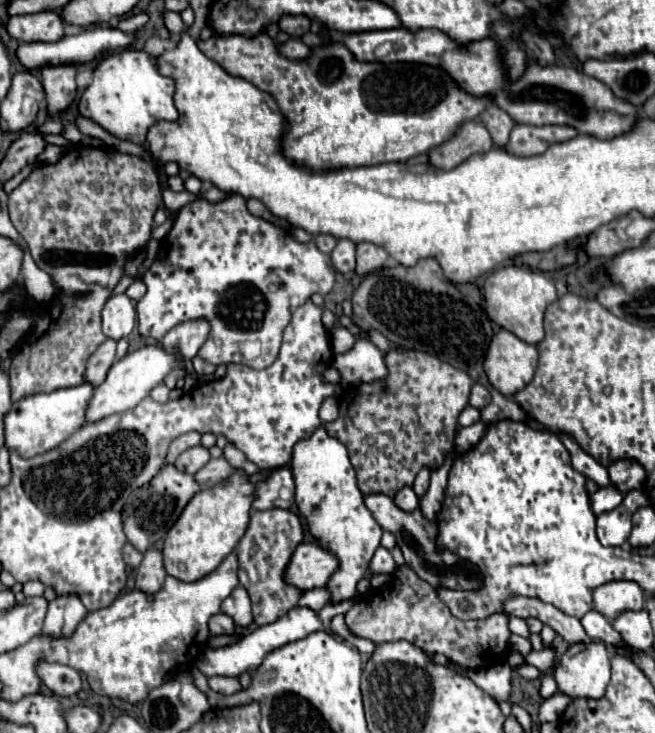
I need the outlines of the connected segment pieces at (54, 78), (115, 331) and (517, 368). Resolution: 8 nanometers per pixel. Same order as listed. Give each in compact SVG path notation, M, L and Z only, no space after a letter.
M64 64L64 66L44 66L42 72L42 86L46 92L48 116L56 118L70 108L76 98L76 76L78 66Z
M126 294L112 296L102 310L102 332L106 338L126 338L136 324L136 308Z
M500 330L488 348L484 370L490 384L504 396L514 396L532 382L536 372L536 346L522 342L508 330Z

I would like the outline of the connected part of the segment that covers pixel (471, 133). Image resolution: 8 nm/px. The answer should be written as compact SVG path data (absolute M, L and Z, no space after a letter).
M478 120L464 122L460 130L444 144L430 150L430 164L442 170L452 170L474 154L492 150L492 136Z

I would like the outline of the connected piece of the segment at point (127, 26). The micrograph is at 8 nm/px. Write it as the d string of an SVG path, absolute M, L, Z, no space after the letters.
M138 12L138 14L130 16L130 18L122 18L122 20L116 24L116 28L118 28L118 30L124 30L124 32L136 32L136 30L144 28L146 24L148 24L148 14L146 14L146 12Z

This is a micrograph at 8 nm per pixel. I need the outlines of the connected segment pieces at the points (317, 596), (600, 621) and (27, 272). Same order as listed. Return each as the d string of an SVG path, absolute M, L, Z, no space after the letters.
M314 588L314 590L308 590L300 596L300 604L298 606L304 606L304 608L312 608L314 612L320 612L326 604L330 602L330 594L326 588Z
M590 610L588 614L584 614L580 618L586 634L592 638L592 640L600 640L608 646L626 646L626 642L620 638L620 634L612 628L612 624L602 616L598 614L596 610Z
M24 250L24 264L22 264L22 280L28 296L36 302L48 302L56 292L52 278L34 264L32 256L26 250Z

